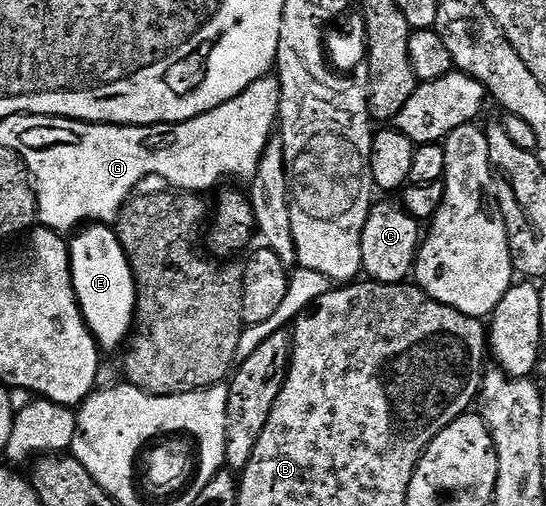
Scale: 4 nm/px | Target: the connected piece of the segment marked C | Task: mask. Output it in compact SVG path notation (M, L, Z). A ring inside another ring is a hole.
M373 203L362 230L362 272L369 281L378 284L402 284L413 275L416 255L422 241L421 221L399 203Z

